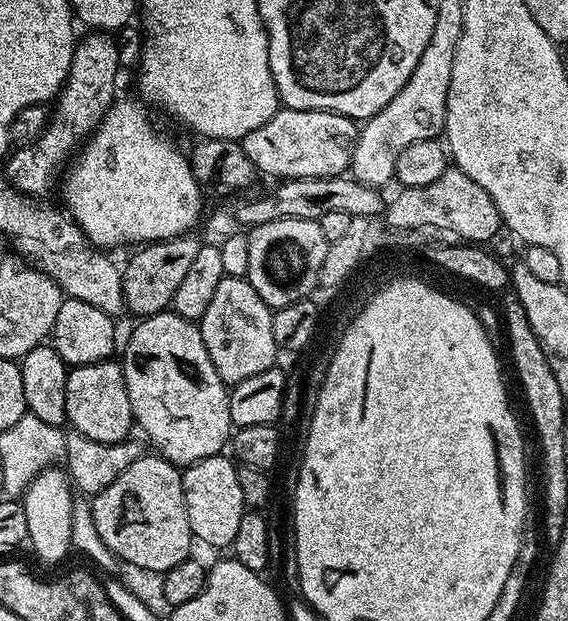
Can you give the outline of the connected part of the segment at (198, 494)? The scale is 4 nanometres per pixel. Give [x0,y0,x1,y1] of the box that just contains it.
[181,454,247,548]

